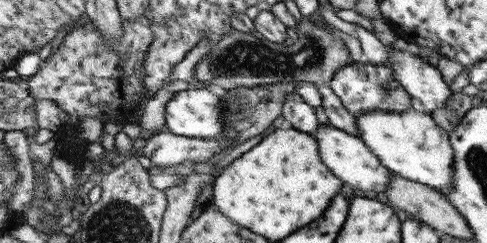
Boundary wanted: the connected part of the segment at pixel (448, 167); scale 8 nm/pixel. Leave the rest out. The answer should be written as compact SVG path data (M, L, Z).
M421 107L417 110L409 109L405 112L389 112L384 110L370 110L356 117L360 138L380 158L381 163L389 168L389 171L396 173L402 178L413 182L432 186L444 195L449 194L453 188L453 151L449 142L449 132L435 124L433 116Z

